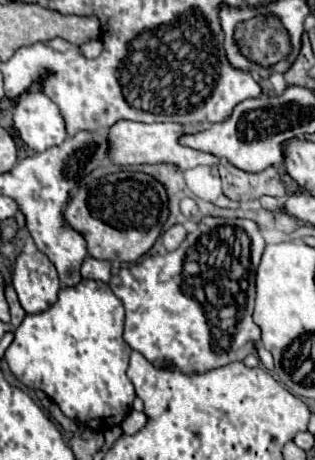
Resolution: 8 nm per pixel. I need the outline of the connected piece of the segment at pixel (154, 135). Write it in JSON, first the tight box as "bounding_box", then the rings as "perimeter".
{"bounding_box":[108,121,221,171],"perimeter":[[[117,121],[115,125],[109,125],[108,141],[109,155],[117,165],[175,165],[181,171],[197,167],[197,165],[217,165],[221,159],[211,153],[201,153],[197,149],[189,149],[179,143],[179,139],[185,133],[201,133],[205,129],[203,125],[177,125],[177,123],[135,123],[135,121]]]}

